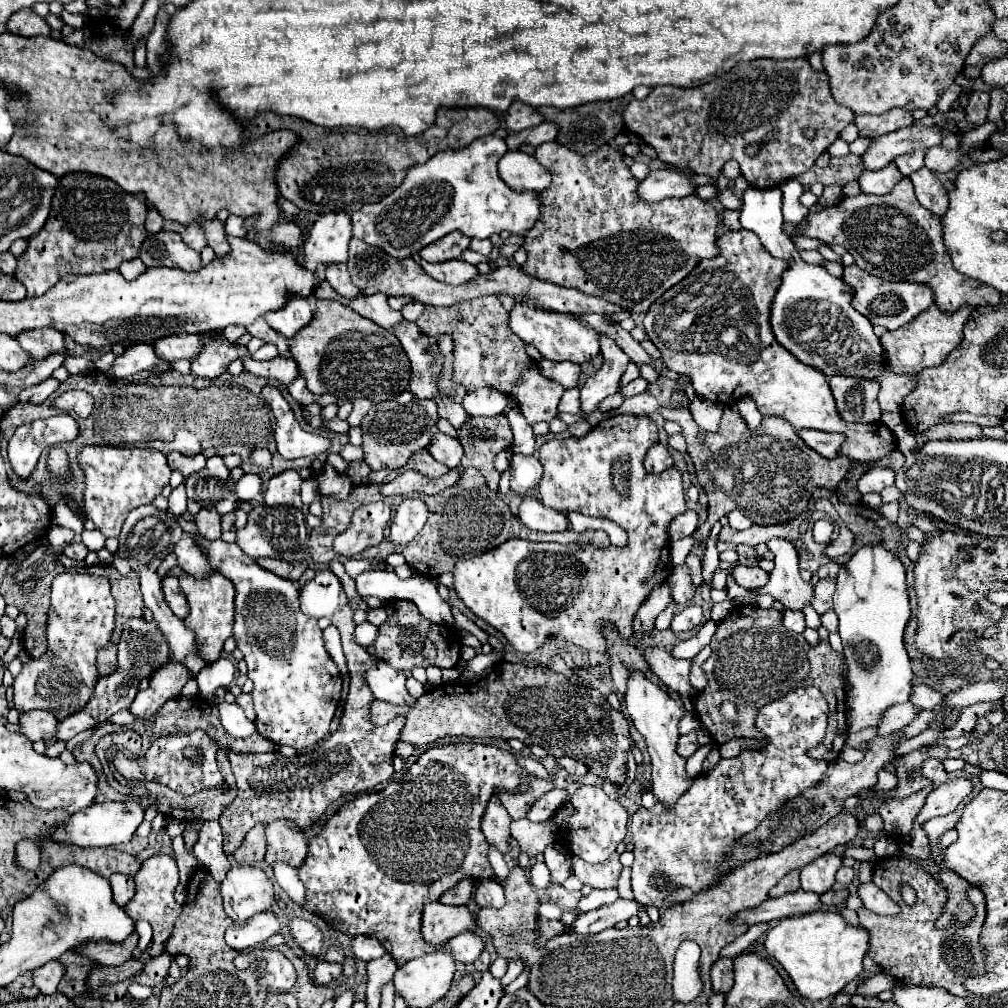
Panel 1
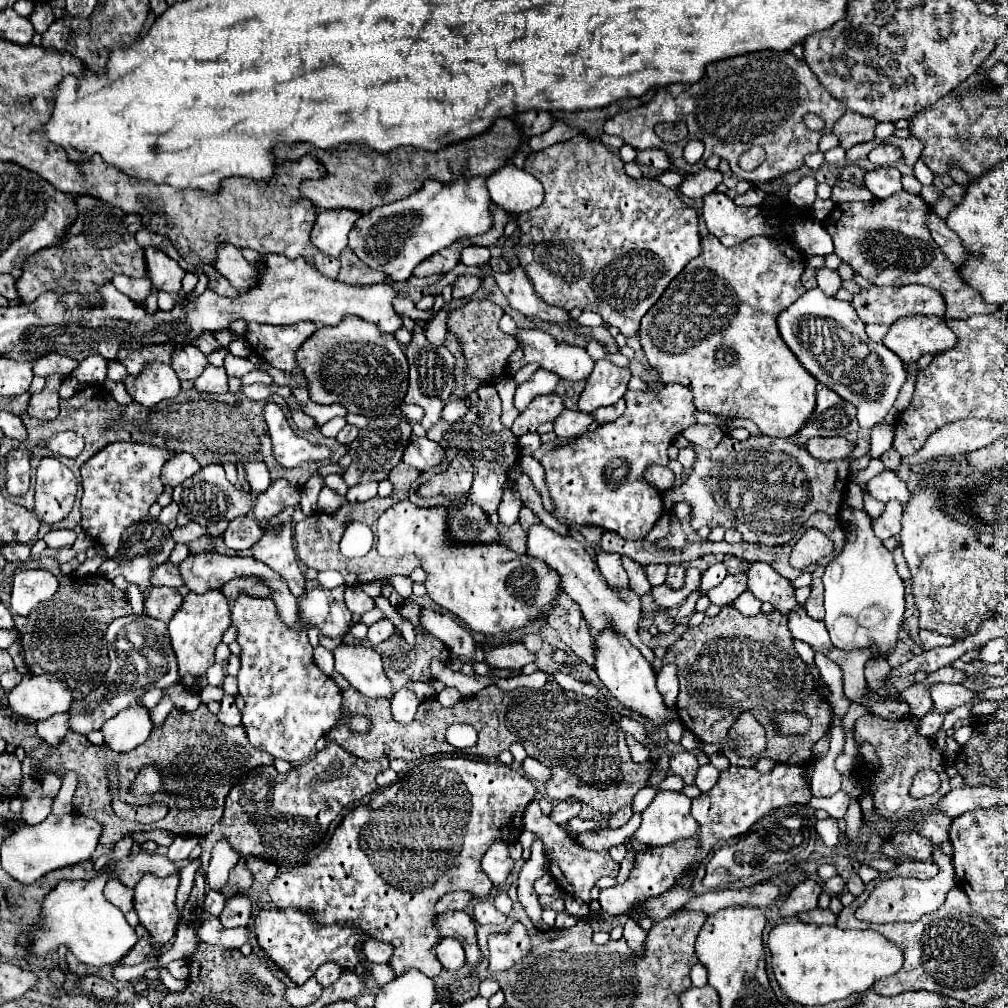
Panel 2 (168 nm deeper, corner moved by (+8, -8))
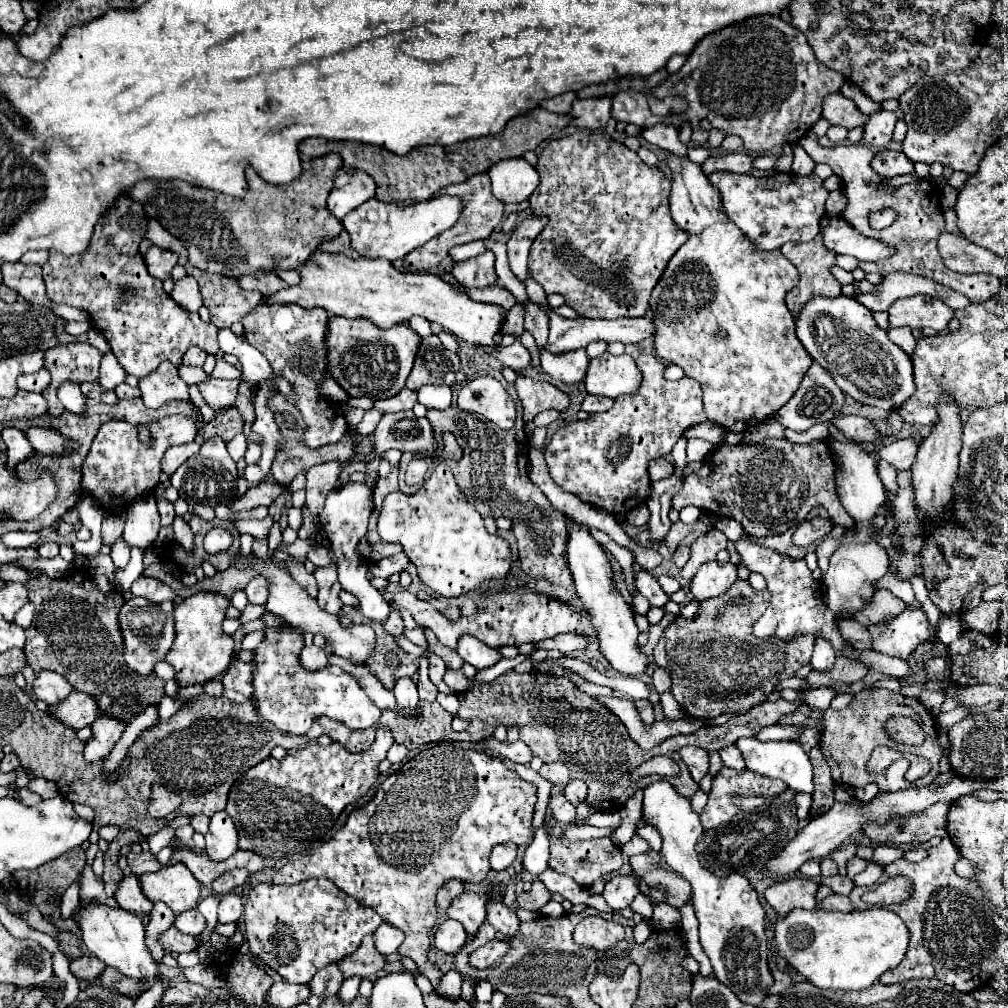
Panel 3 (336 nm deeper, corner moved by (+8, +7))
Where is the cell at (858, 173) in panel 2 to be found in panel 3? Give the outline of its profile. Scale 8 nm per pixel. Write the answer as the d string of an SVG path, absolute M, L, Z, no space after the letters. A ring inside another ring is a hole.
M809 130L807 136L803 136L801 146L805 148L805 152L815 162L829 164L833 174L843 178L843 192L847 196L847 206L845 206L841 216L853 228L857 228L859 232L865 232L867 236L877 236L879 240L883 238L889 244L895 244L895 248L897 248L895 256L891 260L885 260L883 264L859 264L859 268L863 272L877 272L881 276L887 276L891 272L907 272L907 274L923 276L923 278L929 278L937 284L949 286L949 288L965 294L975 304L991 300L999 292L1001 284L995 276L989 276L989 274L959 274L959 272L951 272L943 264L941 254L937 250L937 240L939 240L939 234L945 226L945 218L943 218L943 210L941 210L941 204L939 204L939 188L935 184L921 180L921 182L913 182L913 184L903 184L899 188L885 188L883 186L885 178L879 176L871 168L871 158L873 158L871 148L867 148L863 144L847 144L847 146L839 144L839 146L825 148L817 142L815 132ZM885 208L895 210L897 218L889 228L885 228L881 232L875 232L869 226L869 214L877 212L877 210L885 210Z

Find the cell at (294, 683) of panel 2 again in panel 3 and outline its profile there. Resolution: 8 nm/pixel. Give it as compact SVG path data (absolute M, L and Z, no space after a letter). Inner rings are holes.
M267 612L263 616L267 638L259 644L253 662L257 670L253 674L253 704L257 712L273 722L277 728L289 734L303 734L311 728L315 716L329 716L343 722L351 730L365 730L377 724L381 710L369 700L369 696L359 688L357 680L343 672L341 668L323 668L317 672L307 672L299 664L299 652L305 646L303 634L295 630L279 632L281 620Z

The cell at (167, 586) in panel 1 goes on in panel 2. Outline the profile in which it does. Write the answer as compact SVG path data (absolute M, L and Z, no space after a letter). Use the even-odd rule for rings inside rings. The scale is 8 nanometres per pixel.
M151 587L145 599L145 613L167 623L179 609L181 601L183 597L175 587Z

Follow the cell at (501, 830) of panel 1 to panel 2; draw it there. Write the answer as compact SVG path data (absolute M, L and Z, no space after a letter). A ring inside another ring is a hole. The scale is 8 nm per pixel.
M497 839L497 841L487 849L487 853L483 855L483 861L481 861L483 871L487 873L487 877L489 877L495 885L503 883L503 881L509 877L509 873L513 871L513 867L515 867L515 861L509 857L507 847L509 847L509 845L507 845L505 841Z

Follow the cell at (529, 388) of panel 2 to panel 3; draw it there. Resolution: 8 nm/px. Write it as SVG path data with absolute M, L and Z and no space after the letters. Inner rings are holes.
M515 340L511 346L501 346L501 348L495 346L495 344L491 344L491 346L475 344L475 348L483 350L483 352L491 352L493 358L497 358L497 360L503 362L505 366L513 368L517 374L519 374L523 368L529 368L529 362L531 362L531 356L529 356L527 348L525 348L519 340Z

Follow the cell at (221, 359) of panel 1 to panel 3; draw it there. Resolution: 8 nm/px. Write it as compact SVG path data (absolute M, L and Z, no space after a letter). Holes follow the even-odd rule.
M215 378L199 384L199 390L201 390L205 402L215 412L227 410L235 404L237 388L239 388L239 382L227 382L227 380L215 380Z

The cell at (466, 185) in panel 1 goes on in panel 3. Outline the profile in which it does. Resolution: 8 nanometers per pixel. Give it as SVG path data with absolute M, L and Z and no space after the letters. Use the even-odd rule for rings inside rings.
M441 196L437 200L411 204L407 208L395 208L395 204L383 204L373 198L349 212L343 218L343 226L351 236L351 248L363 258L385 258L393 262L451 228L457 222L459 212L461 200L457 196Z

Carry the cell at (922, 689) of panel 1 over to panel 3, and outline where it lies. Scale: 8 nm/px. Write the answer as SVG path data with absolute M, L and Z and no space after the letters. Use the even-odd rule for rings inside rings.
M841 618L839 620L839 632L843 634L843 638L849 644L855 644L855 648L863 648L863 650L871 648L869 630L863 628L857 620L853 620L853 618Z

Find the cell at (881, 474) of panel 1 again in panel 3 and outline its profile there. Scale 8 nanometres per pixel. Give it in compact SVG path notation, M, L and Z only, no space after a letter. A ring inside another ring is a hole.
M899 438L889 446L883 446L879 450L879 456L893 464L897 470L909 470L911 464L915 462L917 450L919 450L919 440L915 438Z

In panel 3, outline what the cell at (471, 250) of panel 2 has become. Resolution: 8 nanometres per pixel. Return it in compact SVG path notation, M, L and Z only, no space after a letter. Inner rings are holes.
M471 242L471 244L461 244L461 246L455 246L451 248L449 256L453 262L463 262L463 260L469 260L473 256L479 256L485 252L485 246L483 242Z

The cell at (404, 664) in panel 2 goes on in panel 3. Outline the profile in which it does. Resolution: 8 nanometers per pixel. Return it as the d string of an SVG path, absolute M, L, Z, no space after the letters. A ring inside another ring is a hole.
M391 646L391 654L371 654L367 658L367 664L371 668L371 672L375 672L375 676L379 676L379 680L383 682L383 686L387 690L393 690L395 682L403 676L413 676L419 666L417 662L411 662L411 654L403 652L397 646Z

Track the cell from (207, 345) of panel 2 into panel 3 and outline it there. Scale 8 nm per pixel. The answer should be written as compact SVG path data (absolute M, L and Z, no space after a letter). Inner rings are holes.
M121 196L115 202L115 208L111 212L107 212L107 216L103 216L103 220L99 220L99 224L95 226L95 234L91 238L89 248L85 252L81 252L79 256L69 256L69 258L61 256L61 262L59 262L61 284L55 286L55 284L47 282L49 300L53 300L55 304L69 304L79 310L85 310L91 316L95 330L99 330L107 338L119 364L127 370L127 374L133 374L137 378L143 378L149 372L153 372L163 360L175 364L175 366L181 366L181 358L189 346L199 346L207 354L217 352L215 324L203 322L199 318L199 314L183 310L163 290L161 280L155 280L153 276L147 274L143 258L139 256L139 242L145 238L145 232L147 232L147 216L143 212L143 206L135 200L131 200L129 196ZM129 288L135 292L135 296L123 300L123 292Z

